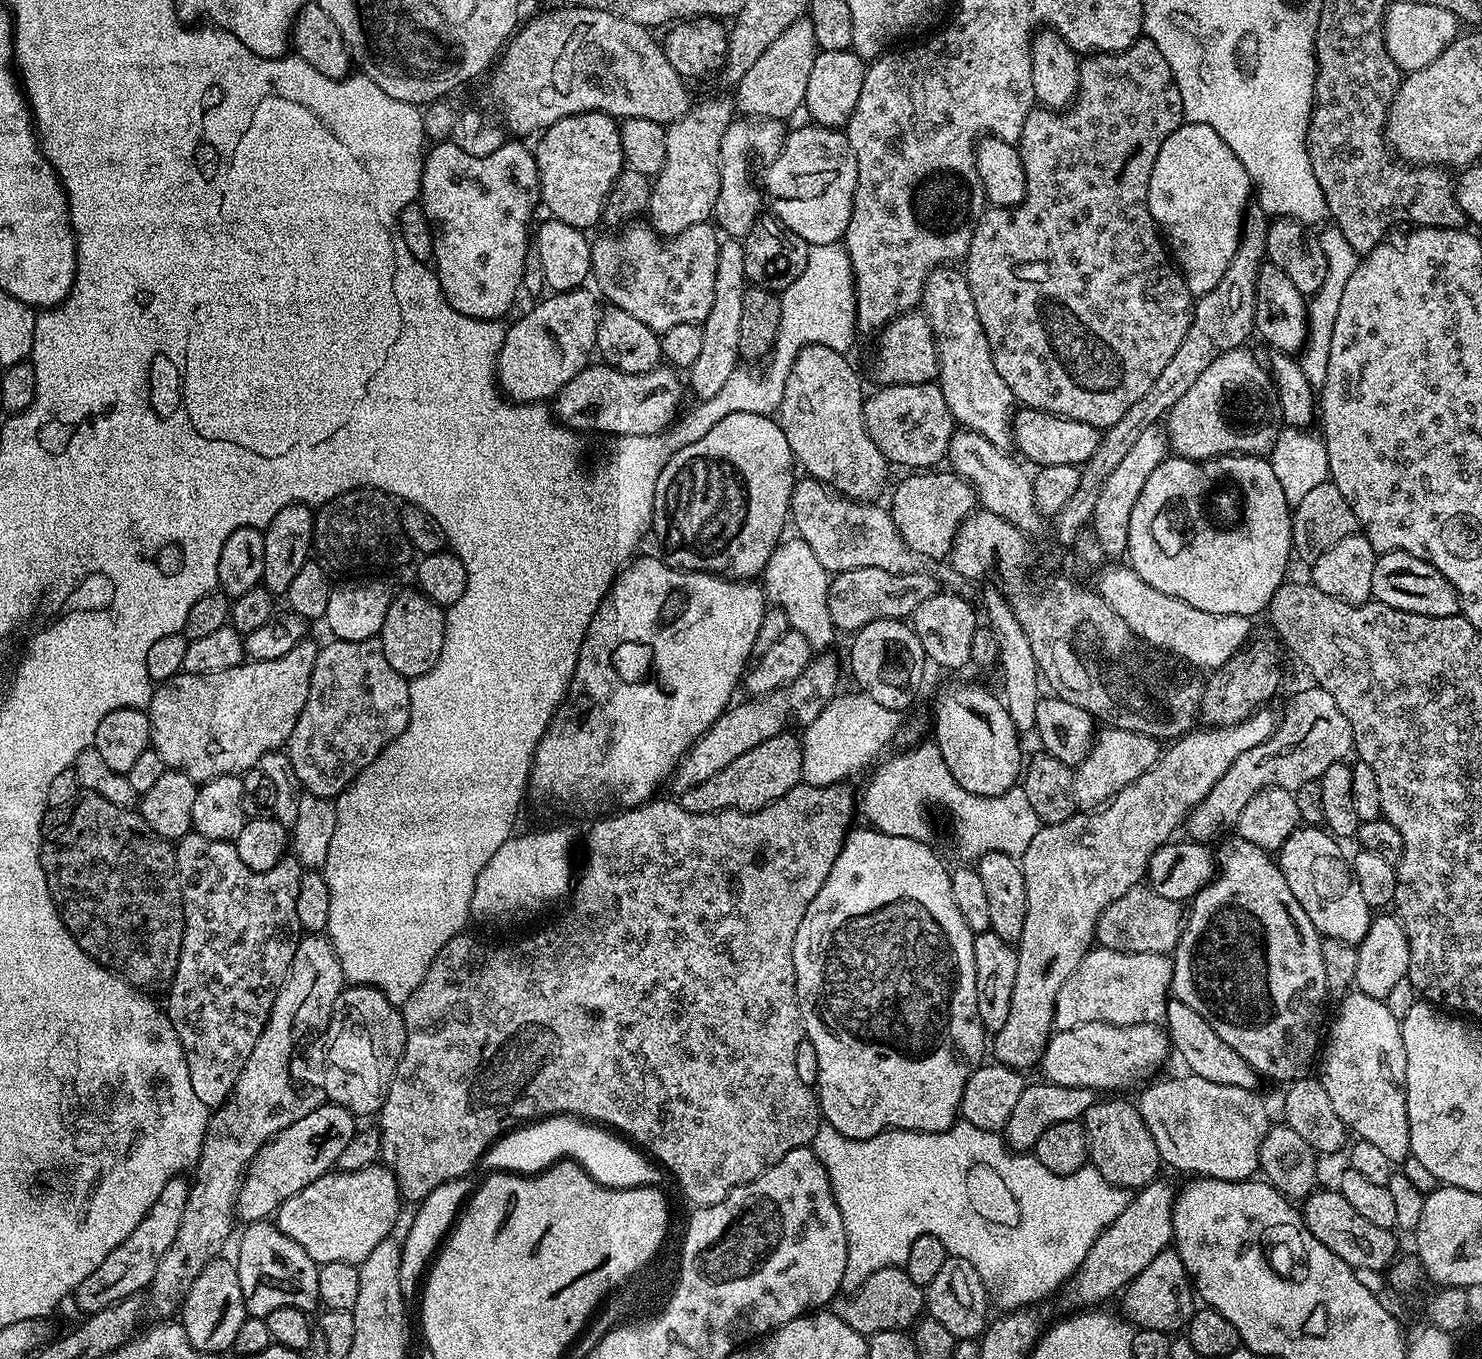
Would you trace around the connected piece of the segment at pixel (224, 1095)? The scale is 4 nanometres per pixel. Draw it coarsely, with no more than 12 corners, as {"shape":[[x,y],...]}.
{"shape":[[175,841],[166,1011],[190,1086],[238,1082],[302,938],[292,854]]}

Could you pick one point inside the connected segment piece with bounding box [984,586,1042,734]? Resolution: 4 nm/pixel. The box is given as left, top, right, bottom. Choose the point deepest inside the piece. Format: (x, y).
(1022, 679)

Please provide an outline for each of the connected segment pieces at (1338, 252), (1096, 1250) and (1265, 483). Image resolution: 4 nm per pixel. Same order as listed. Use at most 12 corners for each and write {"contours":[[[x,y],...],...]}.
{"contours":[[[1342,230],[1318,239],[1326,282],[1307,301],[1308,342],[1299,357],[1316,390],[1326,382],[1330,338],[1358,254]],[[1157,1178],[1090,1246],[1076,1306],[1117,1295],[1173,1243],[1177,1193]],[[1263,456],[1165,458],[1130,567],[1206,614],[1263,613],[1292,508]]]}

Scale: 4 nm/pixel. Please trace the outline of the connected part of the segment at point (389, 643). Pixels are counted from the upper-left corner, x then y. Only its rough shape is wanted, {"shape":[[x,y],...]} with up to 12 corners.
{"shape":[[397,591],[378,637],[405,678],[442,654],[445,609]]}

